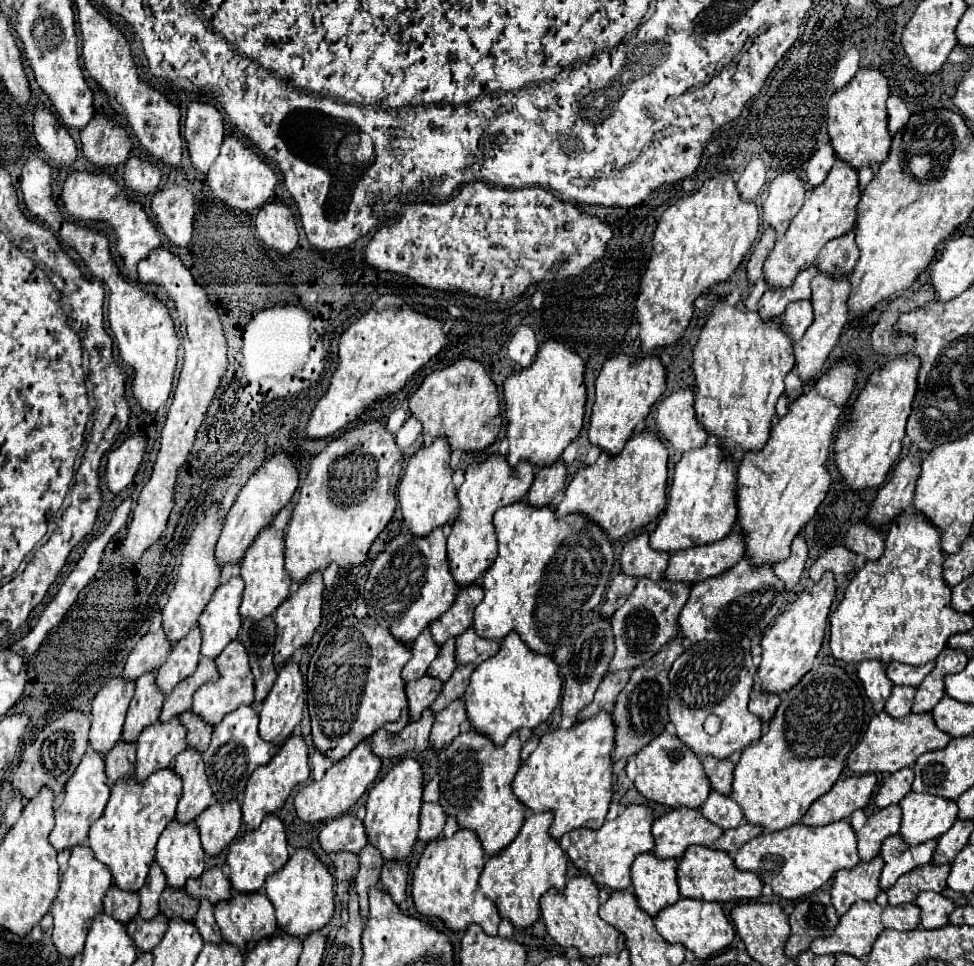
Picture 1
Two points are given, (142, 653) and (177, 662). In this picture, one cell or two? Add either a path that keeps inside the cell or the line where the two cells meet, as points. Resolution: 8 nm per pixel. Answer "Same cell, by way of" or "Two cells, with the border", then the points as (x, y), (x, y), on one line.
Two cells, with the border (156, 673), (159, 671), (159, 668), (165, 663), (165, 660), (167, 660), (172, 645)

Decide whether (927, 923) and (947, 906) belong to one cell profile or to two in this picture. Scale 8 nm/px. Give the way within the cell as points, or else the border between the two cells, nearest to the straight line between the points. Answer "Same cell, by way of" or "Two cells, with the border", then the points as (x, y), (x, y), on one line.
Same cell, by way of (934, 918), (939, 909)

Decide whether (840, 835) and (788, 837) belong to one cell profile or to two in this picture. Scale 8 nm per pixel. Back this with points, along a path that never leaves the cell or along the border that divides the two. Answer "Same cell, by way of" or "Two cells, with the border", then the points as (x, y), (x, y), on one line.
Same cell, by way of (816, 844)

